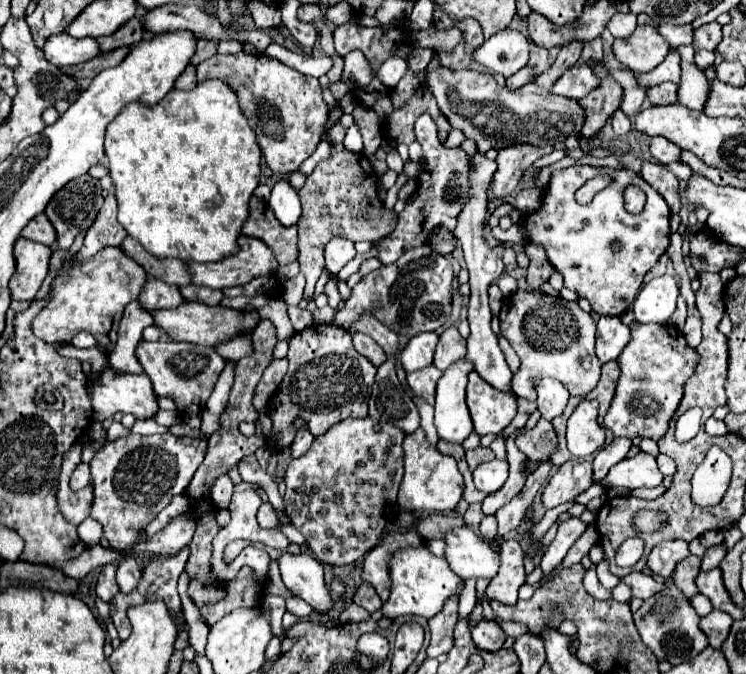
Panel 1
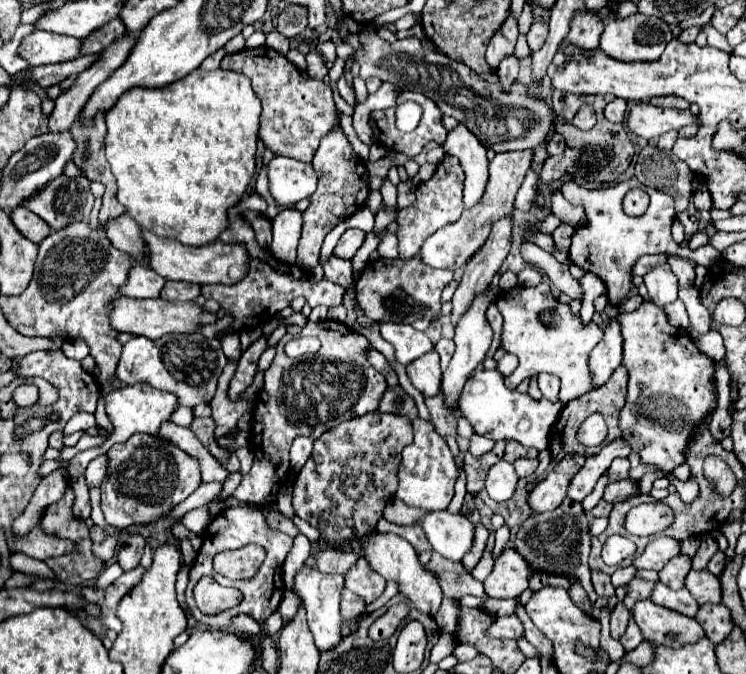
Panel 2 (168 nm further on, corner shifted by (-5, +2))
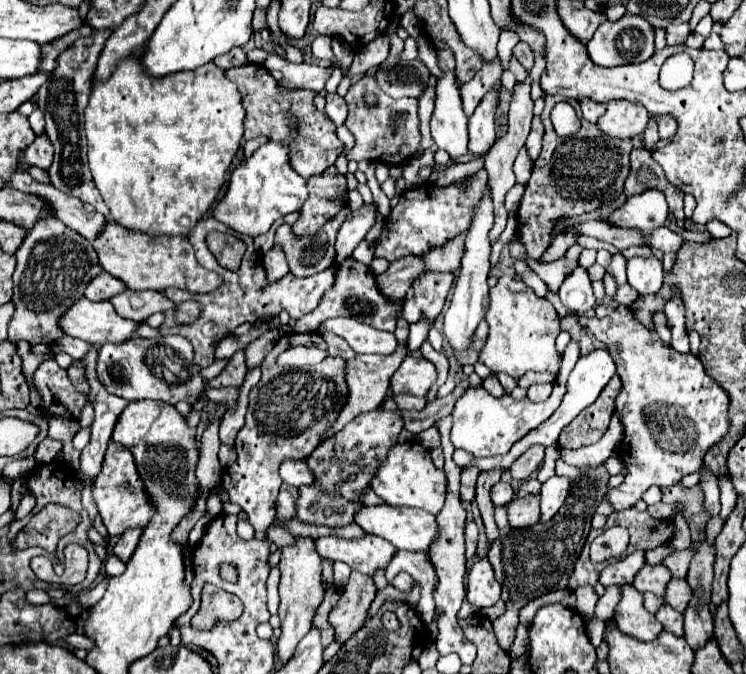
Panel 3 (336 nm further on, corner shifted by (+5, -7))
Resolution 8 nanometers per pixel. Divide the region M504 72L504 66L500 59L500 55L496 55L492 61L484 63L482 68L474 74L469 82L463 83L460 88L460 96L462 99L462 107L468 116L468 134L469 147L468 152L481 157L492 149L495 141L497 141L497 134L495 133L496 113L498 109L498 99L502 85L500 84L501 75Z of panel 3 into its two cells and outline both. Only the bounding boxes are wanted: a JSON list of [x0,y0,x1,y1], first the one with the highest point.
[[460,55,504,117],[468,83,501,157]]

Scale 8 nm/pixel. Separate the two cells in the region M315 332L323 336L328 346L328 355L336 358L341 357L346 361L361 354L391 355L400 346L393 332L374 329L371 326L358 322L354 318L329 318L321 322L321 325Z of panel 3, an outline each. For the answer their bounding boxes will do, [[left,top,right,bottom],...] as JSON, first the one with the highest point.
[[318,318,400,355],[316,330,357,360]]

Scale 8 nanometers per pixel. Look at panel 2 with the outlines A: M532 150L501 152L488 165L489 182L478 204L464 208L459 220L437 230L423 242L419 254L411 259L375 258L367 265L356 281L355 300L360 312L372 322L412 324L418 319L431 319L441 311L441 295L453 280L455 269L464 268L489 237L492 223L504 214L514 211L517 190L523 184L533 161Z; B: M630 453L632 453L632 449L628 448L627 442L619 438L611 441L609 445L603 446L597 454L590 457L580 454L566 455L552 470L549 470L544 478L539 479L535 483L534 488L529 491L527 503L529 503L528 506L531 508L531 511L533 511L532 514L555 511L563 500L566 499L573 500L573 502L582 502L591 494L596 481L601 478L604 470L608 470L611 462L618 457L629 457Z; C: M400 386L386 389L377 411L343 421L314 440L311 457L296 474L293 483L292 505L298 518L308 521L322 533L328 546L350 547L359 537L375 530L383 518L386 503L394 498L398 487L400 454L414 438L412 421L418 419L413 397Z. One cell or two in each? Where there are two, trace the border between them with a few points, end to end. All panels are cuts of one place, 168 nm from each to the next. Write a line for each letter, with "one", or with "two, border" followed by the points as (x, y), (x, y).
A: two, border (415, 256), (431, 267), (453, 271)
B: two, border (586, 457), (567, 483), (565, 494), (567, 498)
C: two, border (378, 410), (403, 414), (411, 421)

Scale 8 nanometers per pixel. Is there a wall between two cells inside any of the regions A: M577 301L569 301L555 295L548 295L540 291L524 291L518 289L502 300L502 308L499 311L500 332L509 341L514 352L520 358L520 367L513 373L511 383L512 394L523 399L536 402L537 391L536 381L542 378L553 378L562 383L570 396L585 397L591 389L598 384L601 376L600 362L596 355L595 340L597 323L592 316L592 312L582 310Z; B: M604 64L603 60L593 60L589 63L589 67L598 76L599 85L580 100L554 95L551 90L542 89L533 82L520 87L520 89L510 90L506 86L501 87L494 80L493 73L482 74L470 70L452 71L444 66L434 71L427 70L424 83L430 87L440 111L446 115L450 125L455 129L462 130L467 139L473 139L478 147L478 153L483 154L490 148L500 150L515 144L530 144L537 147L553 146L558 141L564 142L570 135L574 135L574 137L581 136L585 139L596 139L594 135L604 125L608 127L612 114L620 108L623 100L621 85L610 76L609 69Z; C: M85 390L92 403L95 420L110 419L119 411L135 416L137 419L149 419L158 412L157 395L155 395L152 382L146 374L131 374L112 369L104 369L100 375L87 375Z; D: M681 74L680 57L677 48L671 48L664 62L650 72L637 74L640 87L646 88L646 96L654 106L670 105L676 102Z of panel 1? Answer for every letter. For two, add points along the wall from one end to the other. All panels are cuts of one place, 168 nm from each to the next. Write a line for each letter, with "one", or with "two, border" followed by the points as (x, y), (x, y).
A: one
B: two, border (579, 100), (585, 111), (581, 135)
C: one
D: two, border (677, 86), (671, 80), (666, 80), (646, 88)

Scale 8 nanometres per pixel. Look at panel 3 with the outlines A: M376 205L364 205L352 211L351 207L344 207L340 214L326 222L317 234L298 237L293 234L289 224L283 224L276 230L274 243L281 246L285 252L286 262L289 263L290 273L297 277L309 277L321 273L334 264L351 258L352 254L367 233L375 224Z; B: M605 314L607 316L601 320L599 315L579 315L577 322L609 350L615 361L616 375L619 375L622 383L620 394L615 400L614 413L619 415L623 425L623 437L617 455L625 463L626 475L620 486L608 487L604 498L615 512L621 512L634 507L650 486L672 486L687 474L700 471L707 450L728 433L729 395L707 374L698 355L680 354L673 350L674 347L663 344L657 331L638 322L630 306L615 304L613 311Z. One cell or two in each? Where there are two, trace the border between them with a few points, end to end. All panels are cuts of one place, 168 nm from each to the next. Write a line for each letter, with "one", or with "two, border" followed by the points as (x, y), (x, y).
A: two, border (351, 210), (335, 234), (333, 247), (336, 263)
B: one

